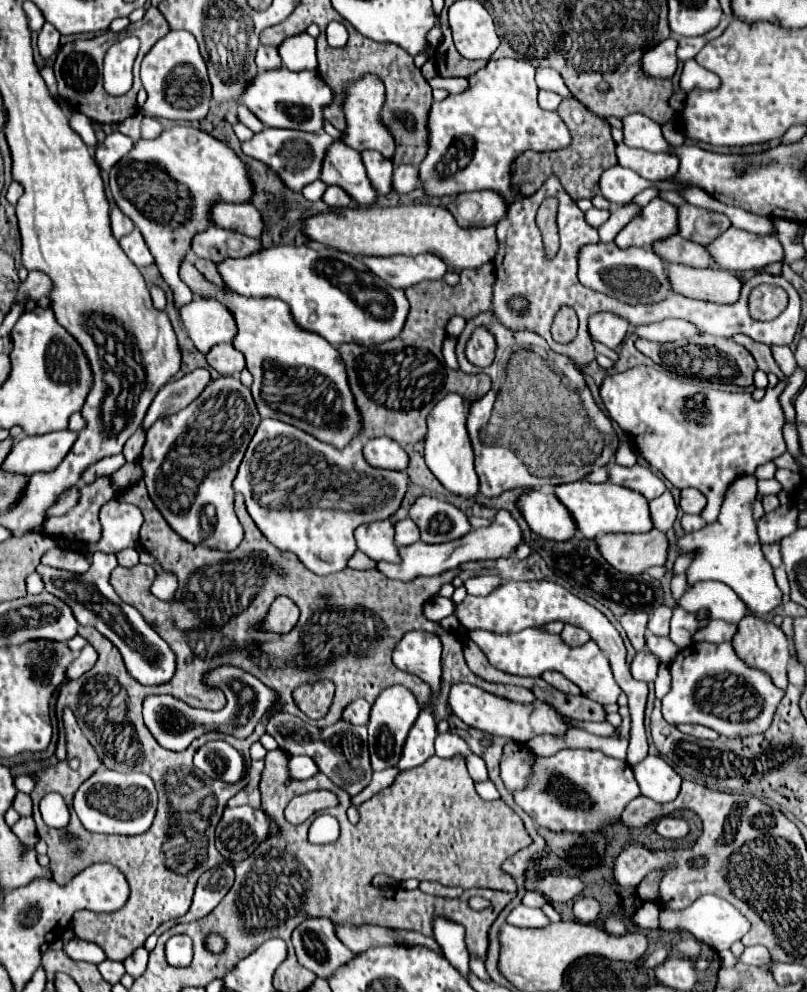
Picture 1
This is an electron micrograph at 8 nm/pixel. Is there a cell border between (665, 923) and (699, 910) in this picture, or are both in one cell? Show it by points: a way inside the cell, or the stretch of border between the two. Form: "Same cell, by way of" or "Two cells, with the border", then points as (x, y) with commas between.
Same cell, by way of (682, 919)

